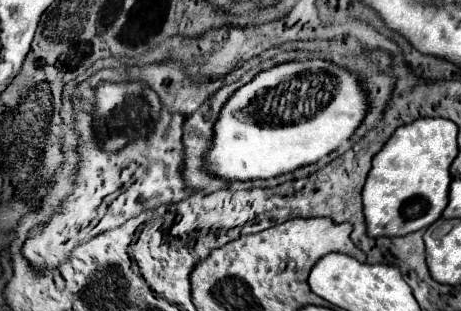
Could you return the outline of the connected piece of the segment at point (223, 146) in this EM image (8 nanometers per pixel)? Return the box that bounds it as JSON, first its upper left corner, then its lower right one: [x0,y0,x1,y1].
[205,59,367,179]

